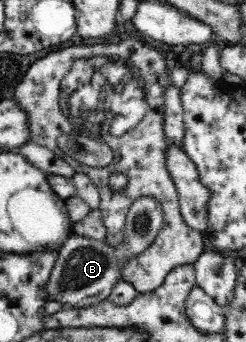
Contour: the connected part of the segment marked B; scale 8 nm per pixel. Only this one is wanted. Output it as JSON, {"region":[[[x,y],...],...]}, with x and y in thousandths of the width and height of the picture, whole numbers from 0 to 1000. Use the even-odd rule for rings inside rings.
{"region":[[[561,576],[512,626],[492,705],[435,711],[431,702],[362,699],[297,681],[236,734],[199,816],[175,833],[191,880],[256,883],[260,901],[350,901],[439,874],[463,839],[500,819],[496,781],[622,711],[663,643],[667,623],[638,582]]]}

